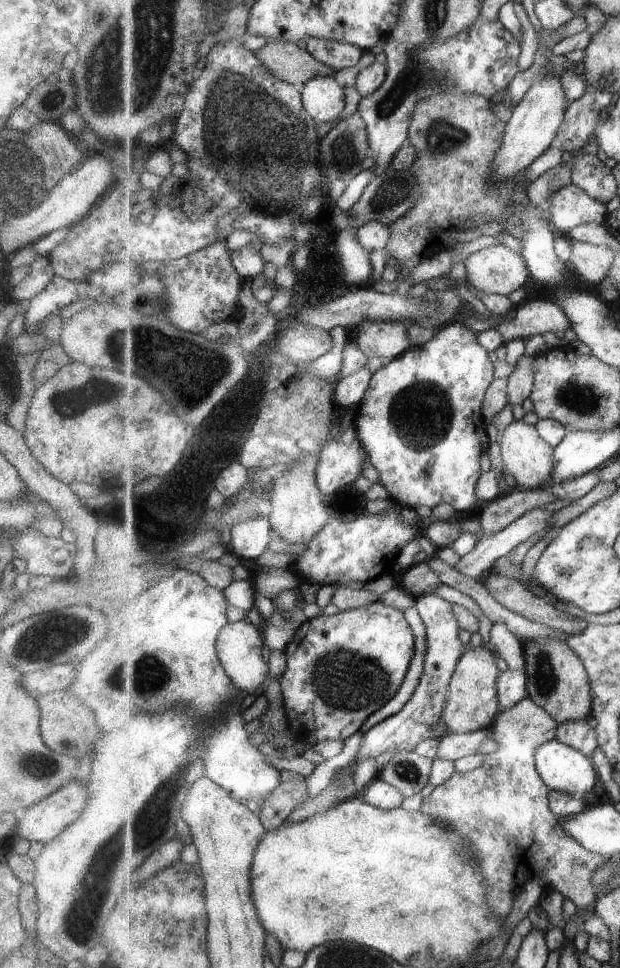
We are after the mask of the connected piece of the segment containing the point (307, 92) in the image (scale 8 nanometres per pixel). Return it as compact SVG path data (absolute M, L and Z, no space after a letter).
M315 77L303 86L307 112L319 122L333 122L345 110L345 90L333 77Z

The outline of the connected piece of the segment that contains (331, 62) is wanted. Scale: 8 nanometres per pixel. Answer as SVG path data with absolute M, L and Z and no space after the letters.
M321 38L305 41L306 50L319 62L338 71L355 66L365 52L363 49L347 43L326 41Z

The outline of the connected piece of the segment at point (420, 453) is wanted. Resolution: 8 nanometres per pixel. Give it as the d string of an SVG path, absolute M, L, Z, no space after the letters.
M453 321L437 328L437 336L420 347L413 346L406 353L391 361L387 366L377 371L370 380L367 392L363 400L357 407L356 414L352 420L355 427L355 436L362 442L364 448L368 452L370 462L376 468L379 474L379 484L381 484L389 498L395 504L401 504L403 507L419 508L419 506L428 506L430 509L441 502L450 504L459 512L469 512L475 504L477 504L477 481L481 478L481 458L483 454L487 454L490 447L489 436L487 436L487 422L484 419L484 400L489 386L493 384L494 378L494 362L489 360L489 351L478 343L478 334L471 332L469 328L465 328L461 323Z

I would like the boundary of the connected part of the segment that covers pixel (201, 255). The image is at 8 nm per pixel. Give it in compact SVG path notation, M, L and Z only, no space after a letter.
M225 241L209 245L183 258L165 261L155 273L163 279L167 287L169 322L187 332L203 333L213 324L231 320L239 308L239 294L245 282L237 274Z

